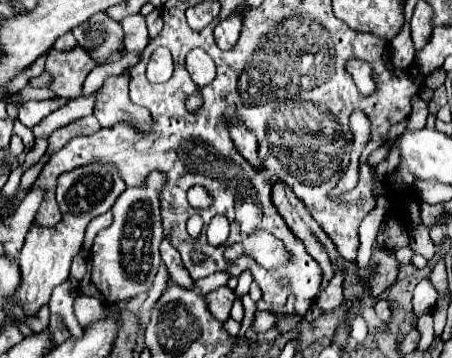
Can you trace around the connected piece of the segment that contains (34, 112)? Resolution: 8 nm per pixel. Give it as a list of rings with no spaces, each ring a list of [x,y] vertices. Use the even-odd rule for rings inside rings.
[[[59,98],[25,102],[18,107],[18,118],[23,125],[32,129],[44,117],[66,105],[69,100],[69,98]]]

